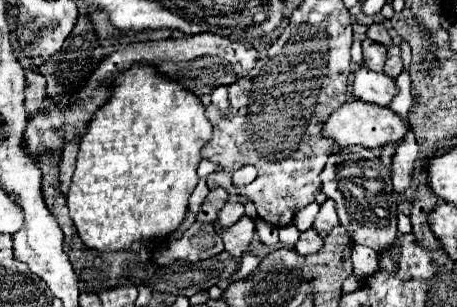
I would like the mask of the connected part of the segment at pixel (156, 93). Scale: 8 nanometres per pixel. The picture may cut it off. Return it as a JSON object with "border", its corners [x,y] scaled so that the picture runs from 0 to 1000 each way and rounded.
{"border":[[[295,208],[269,235],[256,254],[247,313],[239,313],[239,339],[212,352],[190,436],[177,450],[164,567],[147,625],[151,697],[186,801],[217,821],[247,821],[282,814],[309,775],[374,769],[409,697],[409,651],[435,593],[435,495],[462,456],[462,436],[466,417],[449,378],[449,352],[422,300],[352,248],[326,208]]]}

